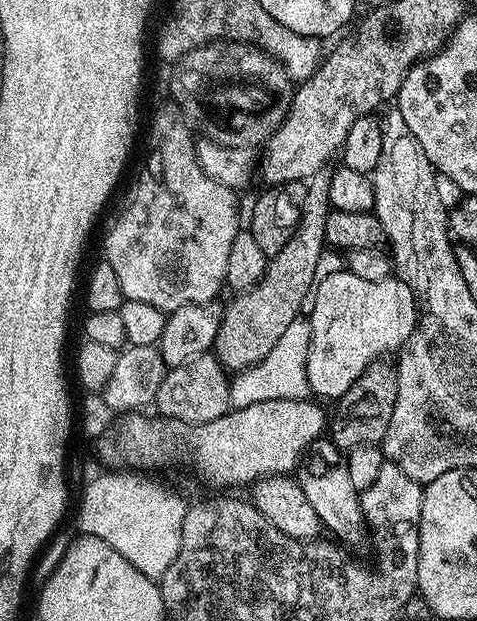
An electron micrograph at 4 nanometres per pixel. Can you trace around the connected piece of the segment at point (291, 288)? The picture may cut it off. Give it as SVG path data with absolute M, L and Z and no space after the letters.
M307 184L304 191L306 194L300 197L302 218L298 220L292 239L288 239L284 245L284 251L269 258L266 274L257 288L237 294L226 313L224 311L213 352L227 370L241 371L259 361L272 349L276 339L283 334L284 327L288 327L288 323L298 317L294 309L299 310L298 300L310 282L320 255L327 248L326 216L332 211L326 199L326 185Z

